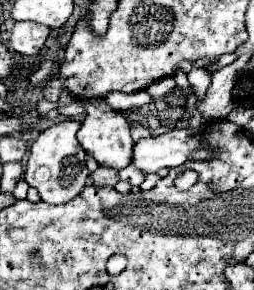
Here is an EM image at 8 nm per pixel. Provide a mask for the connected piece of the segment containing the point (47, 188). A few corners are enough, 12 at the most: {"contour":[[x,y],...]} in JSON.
{"contour":[[74,119],[32,143],[24,181],[66,203],[88,179]]}

